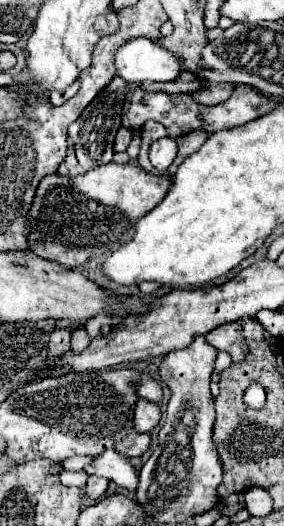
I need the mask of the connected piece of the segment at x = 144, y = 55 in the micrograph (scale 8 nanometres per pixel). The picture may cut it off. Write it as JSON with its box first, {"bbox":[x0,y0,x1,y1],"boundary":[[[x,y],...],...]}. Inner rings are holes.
{"bbox":[114,38,182,84],"boundary":[[[132,38],[114,52],[116,76],[128,84],[140,84],[144,80],[168,82],[182,72],[182,64],[156,42],[148,38]]]}

